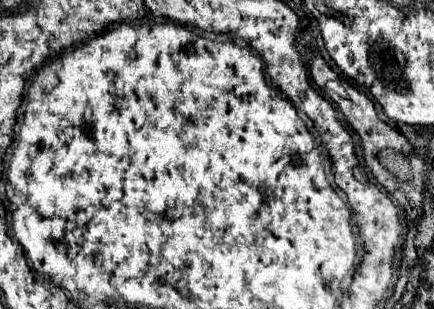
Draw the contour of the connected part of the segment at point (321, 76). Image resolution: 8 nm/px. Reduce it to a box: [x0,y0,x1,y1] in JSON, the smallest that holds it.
[311,57,339,89]

